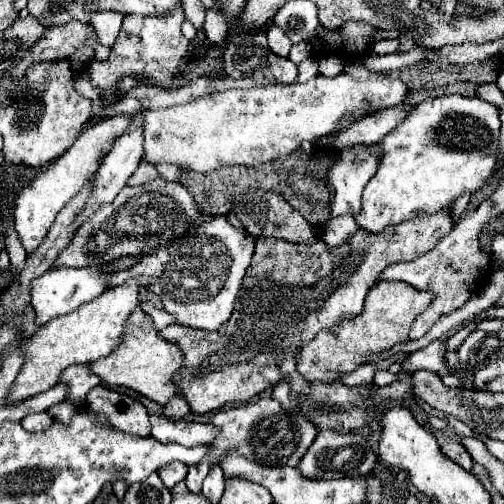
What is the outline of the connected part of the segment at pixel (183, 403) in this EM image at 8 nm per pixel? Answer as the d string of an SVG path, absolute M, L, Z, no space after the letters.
M176 395L170 399L170 403L164 407L164 415L170 419L182 419L190 411L188 401L182 395Z

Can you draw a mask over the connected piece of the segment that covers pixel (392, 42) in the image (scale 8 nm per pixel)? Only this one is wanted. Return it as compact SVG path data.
M382 39L370 45L370 53L374 55L390 55L396 53L396 49L398 49L398 39Z

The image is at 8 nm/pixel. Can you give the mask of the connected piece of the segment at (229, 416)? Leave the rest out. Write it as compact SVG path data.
M262 397L258 401L240 405L240 407L222 409L212 417L210 423L216 425L220 429L220 433L210 443L210 457L206 457L206 461L200 461L198 465L188 467L188 475L186 475L184 483L192 493L200 493L204 477L208 475L212 465L216 465L220 461L222 455L238 453L238 455L246 457L248 461L258 461L260 465L266 465L266 467L284 467L284 465L296 467L318 433L310 421L306 421L304 417L300 417L296 413L282 409L282 405L278 401L274 401L272 397Z

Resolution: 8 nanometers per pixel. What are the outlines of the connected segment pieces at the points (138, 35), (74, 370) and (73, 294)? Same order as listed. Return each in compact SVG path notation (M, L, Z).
M174 9L168 17L142 17L142 15L126 15L122 21L122 29L110 49L110 57L106 61L90 59L86 73L90 83L100 91L112 89L120 79L138 75L156 81L162 87L168 87L174 75L180 71L180 63L186 57L188 39L180 33L180 25L184 21L184 11Z
M74 365L74 367L68 367L62 377L60 377L60 383L66 383L68 385L68 401L72 403L78 403L82 405L88 391L96 385L102 383L102 379L98 379L98 375L94 375L90 371L90 365Z
M90 265L82 269L50 269L42 277L34 279L32 281L32 305L34 305L34 311L38 313L38 329L46 325L50 319L58 315L66 315L78 309L82 303L88 303L96 299L98 295L102 295L110 287L110 283L106 281L108 273L110 271L104 265Z

